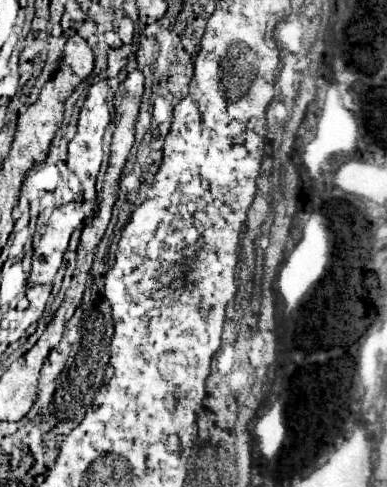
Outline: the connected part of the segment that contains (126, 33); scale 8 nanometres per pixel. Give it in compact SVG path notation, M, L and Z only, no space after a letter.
M123 18L121 20L121 24L119 24L119 38L121 38L121 42L123 44L129 44L131 40L133 40L133 32L135 32L135 28L133 28L133 22L131 22L131 18Z

